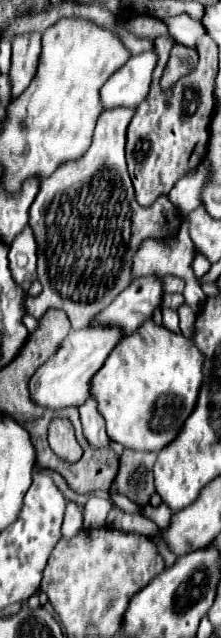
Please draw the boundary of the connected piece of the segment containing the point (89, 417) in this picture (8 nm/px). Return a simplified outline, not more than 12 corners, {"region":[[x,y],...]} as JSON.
{"region":[[96,399],[80,407],[84,437],[94,447],[108,447],[104,417]]}

